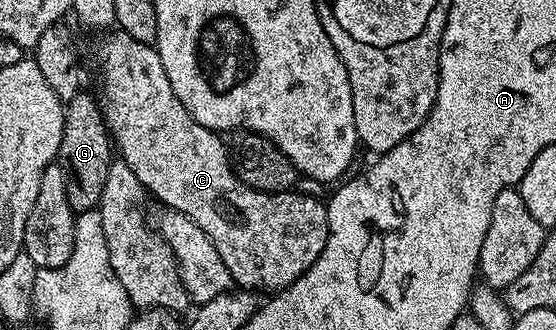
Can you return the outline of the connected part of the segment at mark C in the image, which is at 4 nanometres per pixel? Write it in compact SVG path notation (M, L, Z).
M119 29L113 30L112 33L113 35L100 47L100 91L98 90L98 98L100 110L104 112L104 124L108 127L108 134L115 150L118 155L120 153L119 158L126 165L130 165L134 177L138 177L138 181L144 186L145 192L151 198L153 195L160 202L160 205L190 217L190 221L194 221L194 225L198 225L198 229L202 229L202 233L206 233L210 237L210 241L214 241L214 249L218 249L218 257L222 257L222 265L226 265L226 269L230 269L230 277L237 288L257 293L263 293L263 291L275 293L283 291L285 287L289 287L294 281L298 281L298 277L302 277L302 273L306 273L306 269L310 269L310 265L314 265L314 261L318 261L318 257L326 245L326 237L328 236L327 206L323 202L319 203L312 195L299 195L299 190L296 189L266 193L253 187L247 187L236 174L233 164L231 162L228 164L228 151L224 148L223 141L220 140L223 138L217 132L198 125L198 121L194 121L194 117L190 117L190 113L182 105L182 101L178 101L178 97L174 97L174 89L170 89L170 77L166 77L166 69L162 69L162 61L158 57L155 46L142 41L134 41L134 37L130 37L125 31Z

